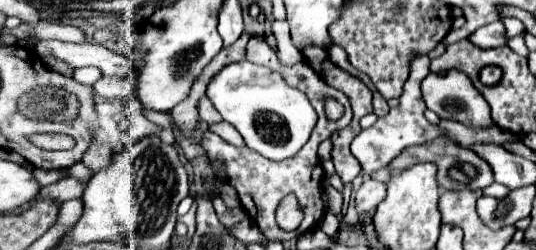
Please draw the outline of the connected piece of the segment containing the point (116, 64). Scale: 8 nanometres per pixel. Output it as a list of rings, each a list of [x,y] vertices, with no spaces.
[[[38,41],[36,53],[40,57],[48,53],[56,55],[68,65],[74,65],[74,69],[92,65],[92,67],[98,67],[104,75],[120,75],[120,77],[128,75],[130,65],[134,65],[126,53],[112,51],[100,43],[76,45],[76,43],[62,43],[62,41]]]

